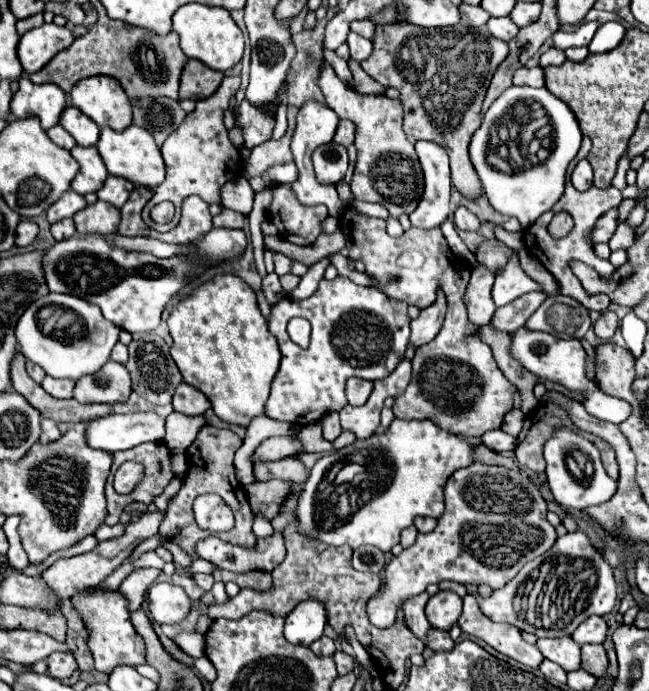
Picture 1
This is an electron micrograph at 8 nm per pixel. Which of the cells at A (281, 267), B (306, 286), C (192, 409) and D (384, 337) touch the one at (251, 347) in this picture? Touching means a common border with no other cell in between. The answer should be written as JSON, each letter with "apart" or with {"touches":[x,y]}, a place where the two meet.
{"A":"apart","B":"apart","C":{"touches":[200,391]},"D":{"touches":[279,364]}}

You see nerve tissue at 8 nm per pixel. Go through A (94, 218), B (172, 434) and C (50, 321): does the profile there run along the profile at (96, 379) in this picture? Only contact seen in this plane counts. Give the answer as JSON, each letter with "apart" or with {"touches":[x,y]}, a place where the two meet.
{"A":"apart","B":"apart","C":{"touches":[92,373]}}

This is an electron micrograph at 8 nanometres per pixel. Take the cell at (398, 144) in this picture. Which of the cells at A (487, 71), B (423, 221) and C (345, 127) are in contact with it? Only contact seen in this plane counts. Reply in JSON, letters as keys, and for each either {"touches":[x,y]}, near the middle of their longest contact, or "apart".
{"A":{"touches":[403,121]},"B":{"touches":[423,177]},"C":{"touches":[354,127]}}

